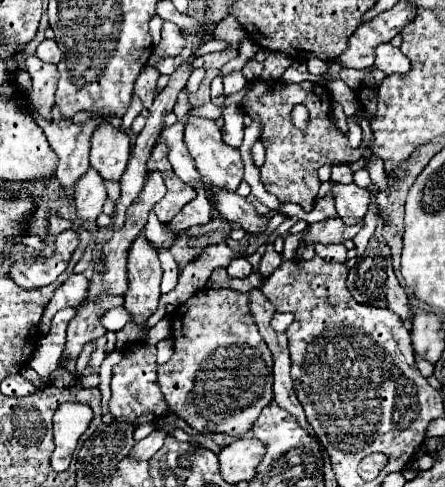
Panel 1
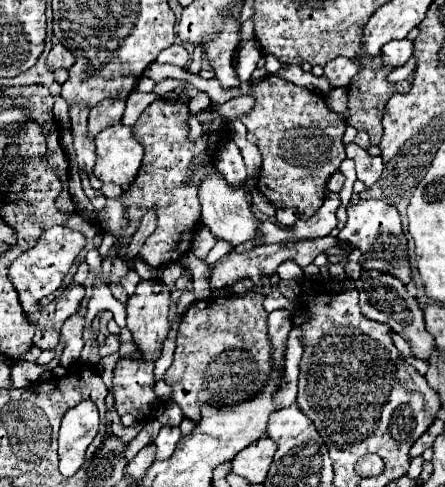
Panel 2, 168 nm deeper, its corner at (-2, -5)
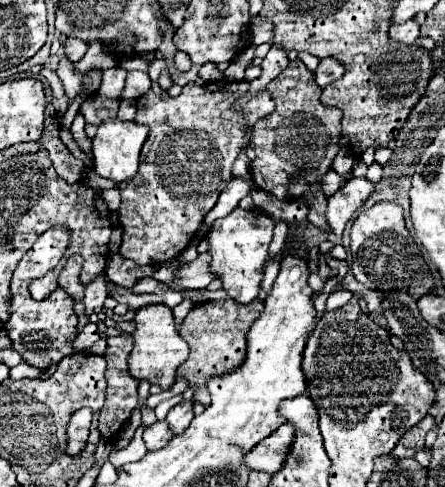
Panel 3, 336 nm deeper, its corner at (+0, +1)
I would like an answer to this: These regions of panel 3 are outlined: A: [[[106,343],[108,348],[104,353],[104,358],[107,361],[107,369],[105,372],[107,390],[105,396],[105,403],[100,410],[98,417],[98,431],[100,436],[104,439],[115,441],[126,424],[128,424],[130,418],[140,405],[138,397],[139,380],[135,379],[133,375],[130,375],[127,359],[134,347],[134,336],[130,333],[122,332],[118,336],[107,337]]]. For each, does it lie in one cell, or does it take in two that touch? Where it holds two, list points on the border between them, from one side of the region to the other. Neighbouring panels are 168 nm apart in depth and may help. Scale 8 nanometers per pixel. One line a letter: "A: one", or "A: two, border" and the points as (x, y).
A: one

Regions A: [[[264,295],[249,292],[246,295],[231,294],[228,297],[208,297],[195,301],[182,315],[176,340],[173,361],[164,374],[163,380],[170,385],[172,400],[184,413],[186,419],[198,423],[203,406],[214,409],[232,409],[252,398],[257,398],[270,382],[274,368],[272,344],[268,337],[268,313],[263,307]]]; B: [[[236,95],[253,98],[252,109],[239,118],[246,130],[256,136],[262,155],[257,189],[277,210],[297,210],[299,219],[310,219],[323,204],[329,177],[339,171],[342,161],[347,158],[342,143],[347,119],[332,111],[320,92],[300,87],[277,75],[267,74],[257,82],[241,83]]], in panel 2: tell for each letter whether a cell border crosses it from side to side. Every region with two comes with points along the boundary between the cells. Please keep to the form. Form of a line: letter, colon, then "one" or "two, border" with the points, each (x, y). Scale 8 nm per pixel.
A: one
B: one

